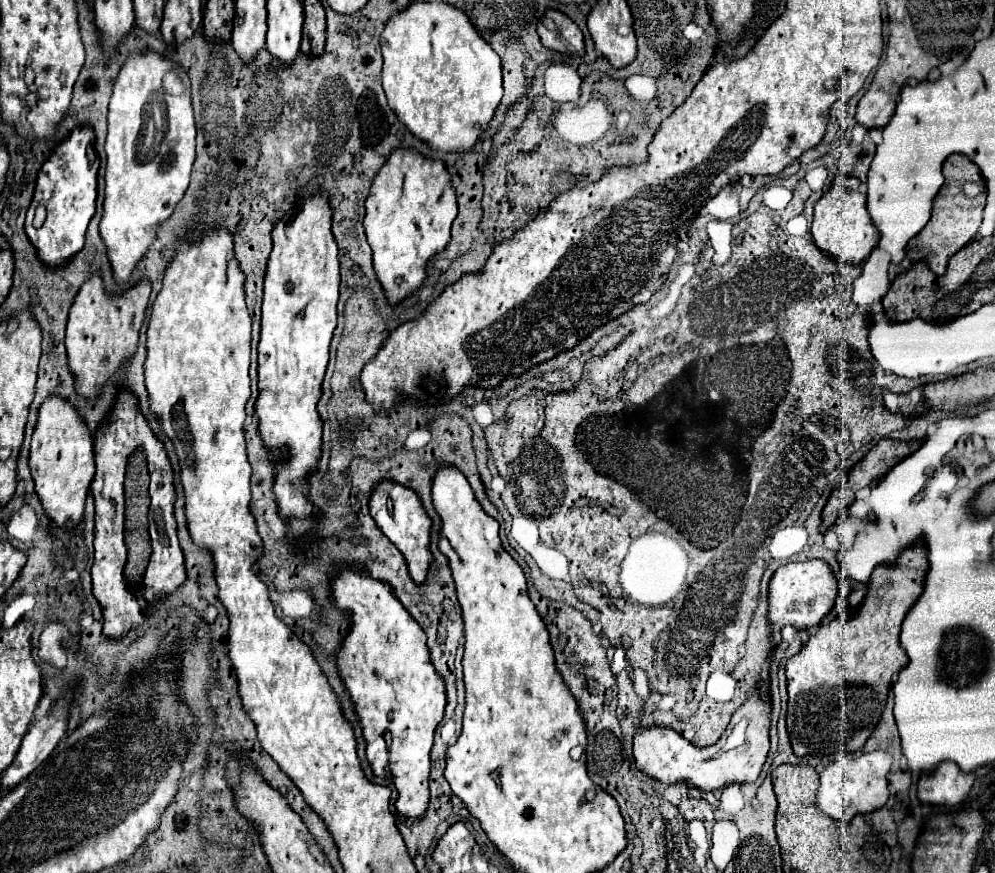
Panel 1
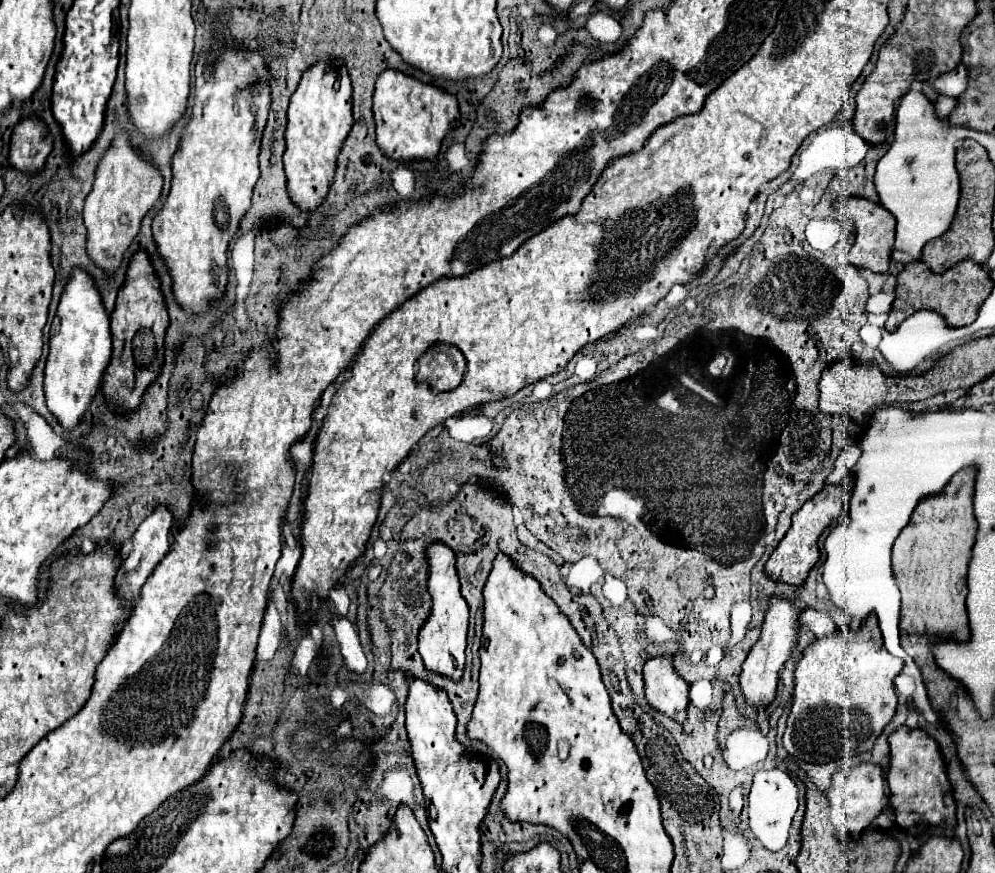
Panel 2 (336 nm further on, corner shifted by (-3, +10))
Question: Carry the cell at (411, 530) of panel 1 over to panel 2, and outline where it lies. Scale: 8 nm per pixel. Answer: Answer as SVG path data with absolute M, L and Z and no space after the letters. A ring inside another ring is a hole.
M440 542L432 544L430 550L430 578L428 578L428 590L434 600L432 614L426 620L426 624L420 630L418 644L420 644L420 656L424 658L424 666L430 672L436 672L446 678L460 680L464 666L466 666L466 632L468 632L468 604L460 594L460 582L456 576L456 562L454 552L448 546L442 546Z

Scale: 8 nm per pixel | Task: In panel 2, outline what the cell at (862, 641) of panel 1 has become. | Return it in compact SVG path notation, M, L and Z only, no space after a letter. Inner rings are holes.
M872 616L862 624L858 632L838 630L832 636L812 642L804 650L794 670L796 696L794 696L788 722L786 722L786 732L784 732L786 752L802 762L824 764L824 762L842 760L842 764L846 764L846 758L872 750L874 740L880 736L880 732L884 730L884 726L892 720L896 712L898 698L894 690L894 678L900 674L902 666L904 662L892 656L884 648L878 622Z

